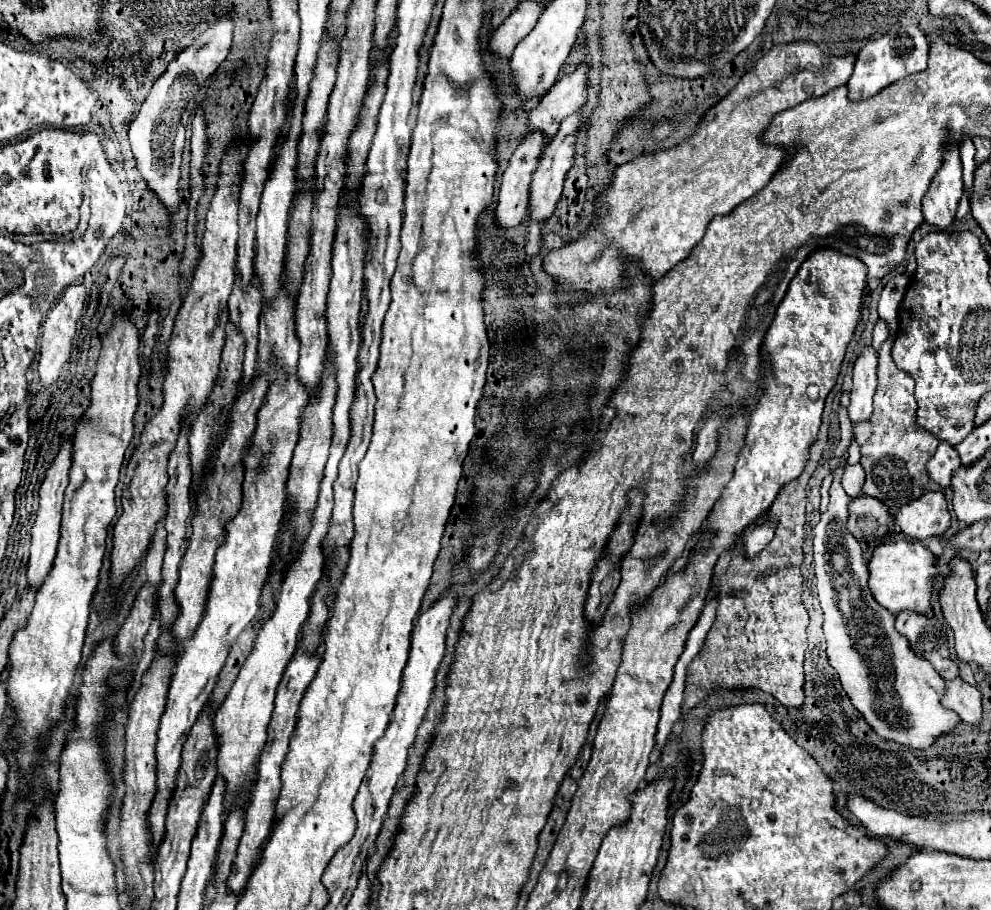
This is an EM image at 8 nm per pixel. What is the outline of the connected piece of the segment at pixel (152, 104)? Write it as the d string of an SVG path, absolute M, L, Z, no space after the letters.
M224 15L222 21L214 23L210 29L206 29L202 35L198 35L156 79L152 85L146 101L140 107L138 117L132 121L130 127L130 147L136 157L136 169L148 183L148 187L160 197L160 201L170 209L176 211L180 203L178 195L178 179L180 179L180 159L184 151L184 131L188 115L196 109L196 105L202 101L206 85L204 79L208 79L218 65L226 59L232 45L232 23L228 21L228 15Z

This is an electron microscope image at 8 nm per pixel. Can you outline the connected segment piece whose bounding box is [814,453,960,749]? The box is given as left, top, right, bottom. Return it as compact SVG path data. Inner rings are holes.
M848 453L842 455L840 465L832 471L832 485L830 485L830 503L828 509L822 513L820 521L814 527L814 571L818 579L818 599L824 611L824 635L826 635L826 655L830 665L836 669L840 683L850 697L852 705L862 713L862 717L872 725L872 729L890 741L902 743L914 749L926 749L932 745L934 737L940 733L950 733L958 723L960 717L942 707L940 699L944 695L944 679L936 673L936 669L924 659L918 657L912 649L908 639L894 629L896 617L888 613L868 589L868 561L864 559L864 551L858 539L846 529L848 523L848 503L850 497L842 491L842 475L848 465Z

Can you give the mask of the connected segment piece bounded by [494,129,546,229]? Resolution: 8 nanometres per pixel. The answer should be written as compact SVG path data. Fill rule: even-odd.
M530 131L524 141L518 145L518 149L514 151L512 159L510 159L510 165L508 169L504 171L502 175L502 185L500 185L500 193L498 193L498 205L494 209L496 213L496 221L510 229L510 227L516 227L520 223L520 219L528 213L528 197L530 197L530 183L532 183L532 175L538 167L538 159L540 159L540 153L544 149L544 143L546 143L546 137L542 131Z

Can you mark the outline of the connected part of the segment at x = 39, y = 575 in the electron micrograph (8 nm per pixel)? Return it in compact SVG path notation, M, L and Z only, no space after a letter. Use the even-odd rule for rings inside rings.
M72 443L62 445L60 453L56 455L52 467L46 473L46 479L40 487L40 507L38 507L38 517L36 523L32 527L32 547L30 547L30 559L28 559L28 587L32 589L40 589L46 575L52 569L54 557L56 557L56 549L58 549L58 539L60 539L60 513L62 513L62 495L64 489L68 485L68 469L72 465Z

